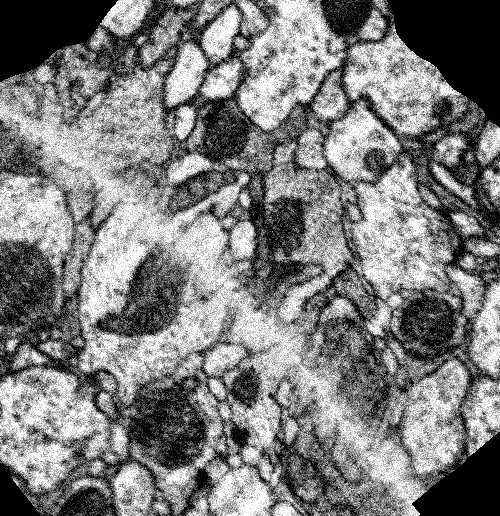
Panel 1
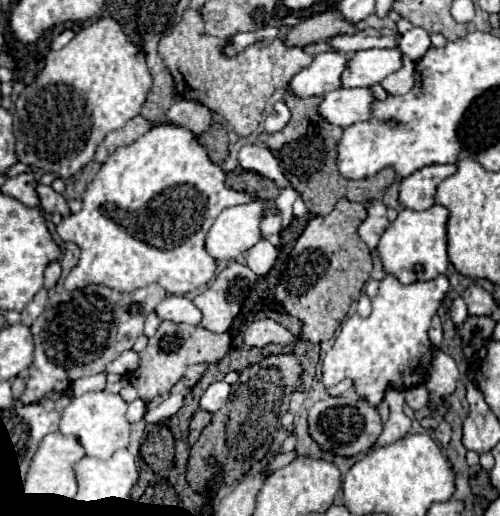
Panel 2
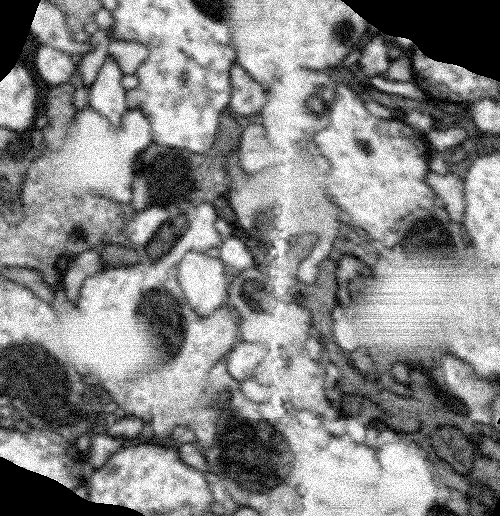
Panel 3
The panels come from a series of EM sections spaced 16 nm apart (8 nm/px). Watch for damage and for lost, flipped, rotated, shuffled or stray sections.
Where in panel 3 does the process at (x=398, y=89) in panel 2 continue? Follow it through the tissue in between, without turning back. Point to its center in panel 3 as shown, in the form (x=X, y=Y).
(x=131, y=56)

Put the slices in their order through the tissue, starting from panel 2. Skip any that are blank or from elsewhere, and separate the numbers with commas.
2, 1, 3

